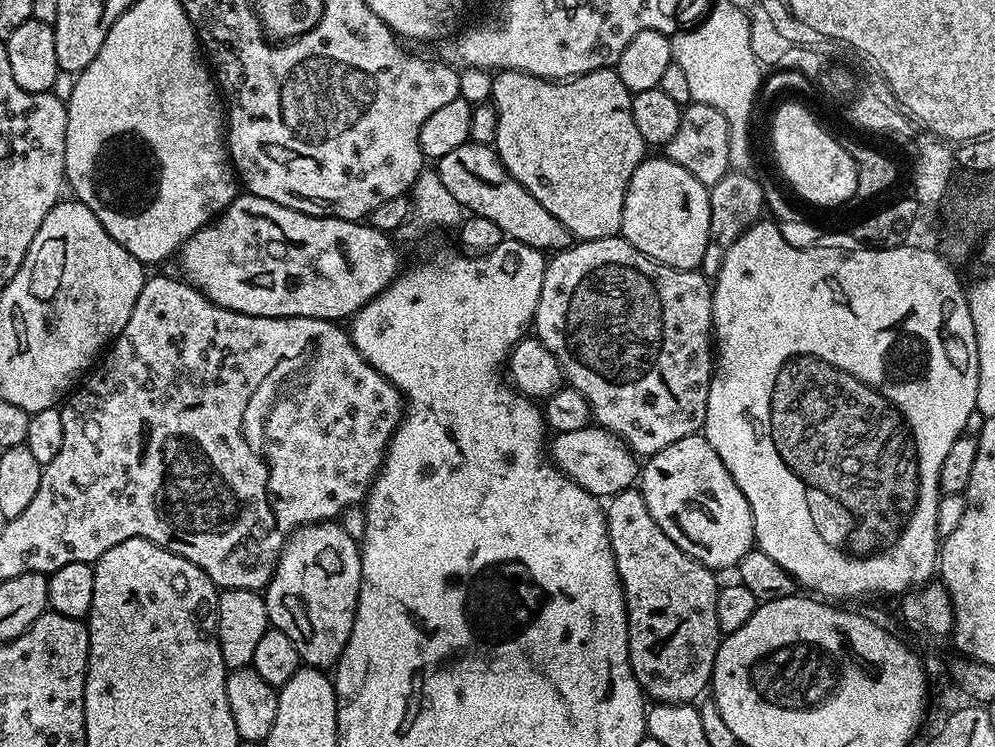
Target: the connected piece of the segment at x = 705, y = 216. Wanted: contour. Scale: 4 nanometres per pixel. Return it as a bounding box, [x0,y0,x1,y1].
[619,155,710,270]

